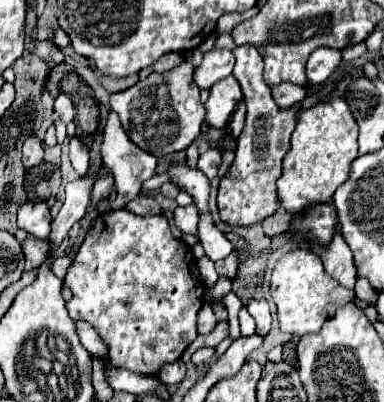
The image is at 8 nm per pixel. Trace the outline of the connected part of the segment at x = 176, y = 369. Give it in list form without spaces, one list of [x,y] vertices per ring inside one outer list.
[[[181,360],[171,362],[171,364],[165,364],[165,366],[159,370],[159,378],[161,378],[161,382],[165,382],[167,386],[181,384],[181,380],[185,378],[185,364],[183,364]]]

